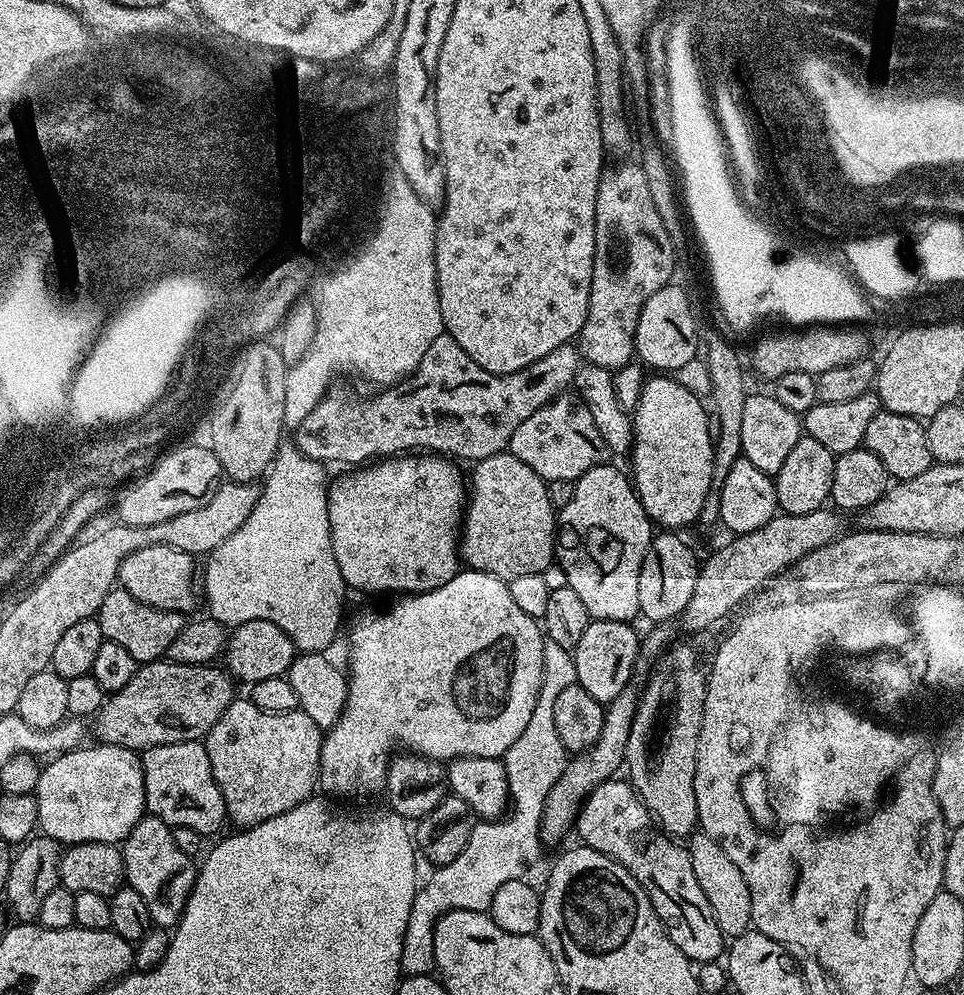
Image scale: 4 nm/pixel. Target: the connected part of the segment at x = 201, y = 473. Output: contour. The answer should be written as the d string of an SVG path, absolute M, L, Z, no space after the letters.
M188 444L185 448L176 448L168 453L165 451L143 476L121 487L114 500L115 519L126 526L152 526L202 507L221 484L222 473L211 447L201 444Z

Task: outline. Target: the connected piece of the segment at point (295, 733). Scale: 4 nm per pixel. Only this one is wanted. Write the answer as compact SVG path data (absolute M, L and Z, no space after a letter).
M233 699L202 743L208 751L214 782L218 782L226 802L227 819L243 830L294 810L317 791L322 730L314 718L299 710L270 714L258 710L251 699L240 699Z

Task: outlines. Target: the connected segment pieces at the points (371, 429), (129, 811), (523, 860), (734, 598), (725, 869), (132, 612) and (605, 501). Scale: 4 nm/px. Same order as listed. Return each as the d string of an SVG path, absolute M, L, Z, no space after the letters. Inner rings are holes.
M442 334L438 338L434 338L434 342L430 342L430 350L426 350L426 354L422 354L422 362L418 362L415 372L407 377L405 384L399 383L385 387L383 390L377 391L380 393L378 393L373 400L359 400L356 396L343 396L340 392L329 391L320 399L318 406L314 406L314 410L310 410L310 414L306 414L306 418L302 418L302 422L295 425L294 432L296 432L296 437L294 437L294 443L297 450L306 458L314 458L319 464L325 466L331 466L331 464L360 466L365 462L375 461L377 458L391 458L397 454L407 453L409 450L429 450L431 453L443 454L449 458L455 458L460 462L465 462L464 460L475 462L482 458L490 458L494 454L498 454L507 449L508 440L514 434L514 430L518 430L518 426L522 426L522 422L526 422L526 418L528 418L534 410L541 408L546 402L546 395L544 396L544 392L552 392L548 394L567 393L569 391L568 387L576 380L576 388L580 391L579 399L586 406L586 410L590 410L590 418L594 418L594 426L598 426L598 434L602 434L602 442L606 442L609 453L611 453L613 457L627 457L632 450L632 418L629 412L618 402L616 391L614 390L613 379L613 373L609 371L609 369L598 366L597 364L582 362L580 351L575 343L563 344L562 346L558 346L558 350L550 350L550 354L546 354L546 358L538 358L538 362L534 362L522 370L518 370L514 374L502 374L501 376L498 374L490 374L486 370L482 370L482 366L478 366L478 362L474 362L474 358L470 358L470 354L466 354L466 350L462 350L462 346L458 346L458 342L454 342L454 338Z
M96 742L93 745L93 748L81 746L75 748L72 752L61 752L55 758L49 759L40 770L38 786L34 793L38 802L38 818L40 819L38 828L43 835L52 840L59 840L61 845L64 846L81 844L82 842L106 842L107 844L119 845L130 834L130 830L134 830L134 826L138 821L146 815L144 807L144 766L141 753L130 748L123 748L121 744L101 744Z
M545 639L542 650L542 686L536 695L534 714L530 714L530 722L527 724L526 730L522 730L518 742L514 742L514 746L510 746L510 750L505 752L502 757L508 779L510 807L503 818L473 823L470 838L466 838L466 850L462 850L462 854L458 854L458 858L454 858L454 862L439 865L433 871L436 873L425 884L423 881L417 887L414 906L410 906L410 922L406 922L406 934L402 942L401 973L410 976L426 976L433 971L432 935L436 920L443 912L450 910L488 912L494 902L494 894L498 894L498 890L502 886L506 886L506 882L514 882L529 875L527 873L528 867L539 858L540 848L542 849L540 823L542 822L542 810L546 802L546 794L550 794L554 782L562 774L566 763L562 738L558 738L558 730L554 726L554 701L558 699L558 694L562 694L562 690L566 690L566 686L574 683L576 683L576 671L574 670L572 652L567 648L558 646L558 642Z
M825 506L810 514L778 514L758 530L733 535L729 544L722 545L708 561L705 559L701 563L694 594L690 594L690 602L686 602L686 610L680 613L678 624L688 632L704 632L723 616L731 617L751 592L758 591L783 568L784 571L789 569L806 554L832 543L841 535L839 518L831 507Z
M693 831L687 837L686 847L690 854L690 862L694 866L694 874L698 877L698 886L702 886L702 894L706 894L706 902L710 902L710 910L714 910L714 922L718 922L718 930L726 938L741 936L752 928L752 907L750 906L750 886L746 886L746 878L742 878L742 870L730 862L726 850L714 842L704 831Z
M116 586L111 592L104 593L104 601L98 613L100 629L105 640L118 642L134 657L137 665L150 664L153 660L167 657L170 642L178 638L178 634L186 623L179 612L167 612L149 604L138 602L125 588Z
M612 462L586 470L586 474L582 474L575 481L574 498L570 498L570 502L566 502L566 506L559 509L556 517L554 560L566 572L568 587L574 590L574 594L578 594L591 619L632 622L640 616L638 574L642 570L646 550L652 545L653 535L653 521L648 519L642 502L636 497L631 479L625 473L623 476Z

